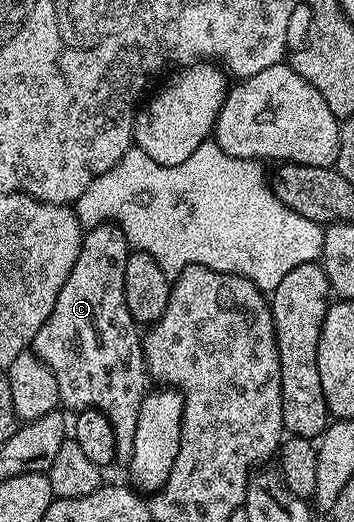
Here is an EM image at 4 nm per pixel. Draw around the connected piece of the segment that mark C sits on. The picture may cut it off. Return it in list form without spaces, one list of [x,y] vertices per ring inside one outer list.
[[[106,223],[88,230],[82,236],[81,250],[75,259],[75,267],[71,267],[71,275],[67,279],[67,283],[63,283],[63,291],[59,291],[51,315],[47,315],[43,327],[39,327],[39,331],[35,335],[31,346],[32,352],[36,353],[38,359],[43,363],[47,363],[51,375],[55,375],[55,383],[59,383],[60,404],[62,406],[66,405],[66,407],[64,406],[66,410],[101,409],[103,415],[107,415],[107,419],[111,419],[111,423],[115,427],[115,439],[117,440],[117,461],[121,463],[128,463],[131,459],[131,446],[135,444],[135,427],[139,423],[139,411],[147,392],[147,386],[145,386],[145,381],[147,382],[147,366],[145,363],[145,350],[143,348],[143,333],[137,322],[131,319],[131,311],[127,311],[127,299],[123,295],[123,275],[127,271],[127,259],[130,252],[129,240],[123,235],[123,231],[118,225]]]

